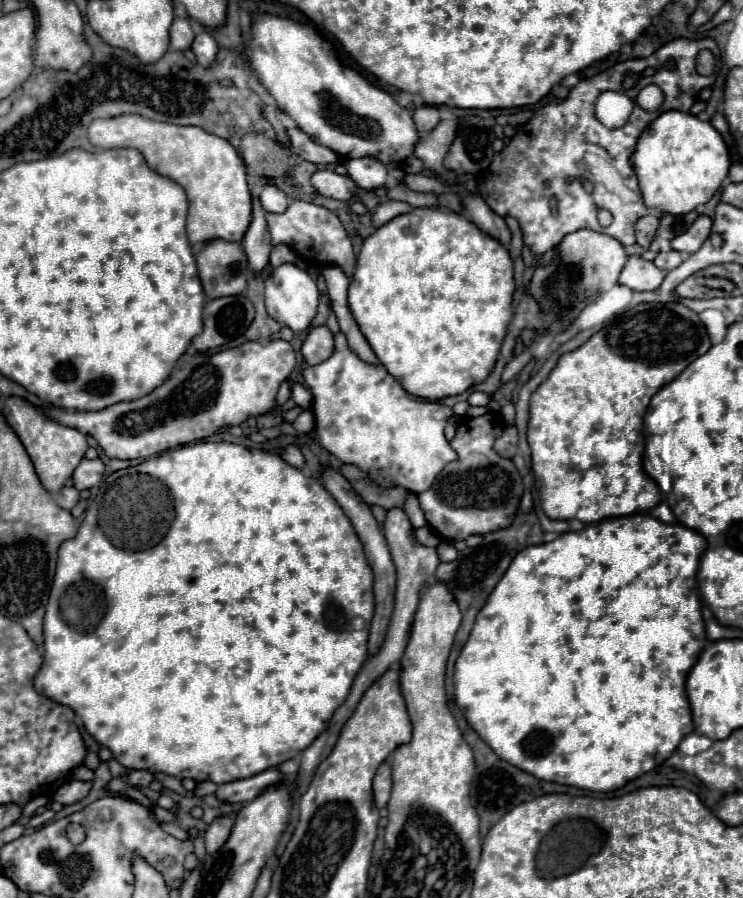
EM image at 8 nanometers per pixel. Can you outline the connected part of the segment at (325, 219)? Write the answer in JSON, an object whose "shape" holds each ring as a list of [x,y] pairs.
{"shape":[[[295,201],[289,205],[285,213],[281,215],[265,213],[265,219],[267,219],[273,245],[287,245],[295,253],[305,253],[307,265],[319,265],[319,267],[337,265],[347,273],[347,277],[353,277],[353,269],[355,269],[353,241],[347,235],[339,217],[329,209],[313,203],[305,203],[305,201]]]}

